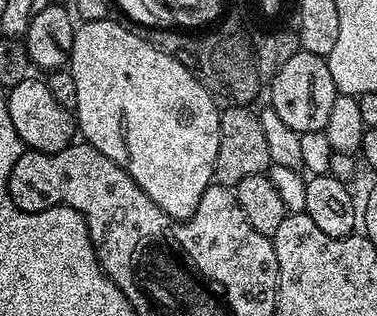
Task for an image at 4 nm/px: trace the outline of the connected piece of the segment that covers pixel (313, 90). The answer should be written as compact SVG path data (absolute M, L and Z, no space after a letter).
M304 50L295 51L287 62L283 62L282 68L274 74L268 85L268 94L270 102L273 103L274 114L295 132L294 134L309 131L324 132L331 106L339 95L331 78L328 59Z

